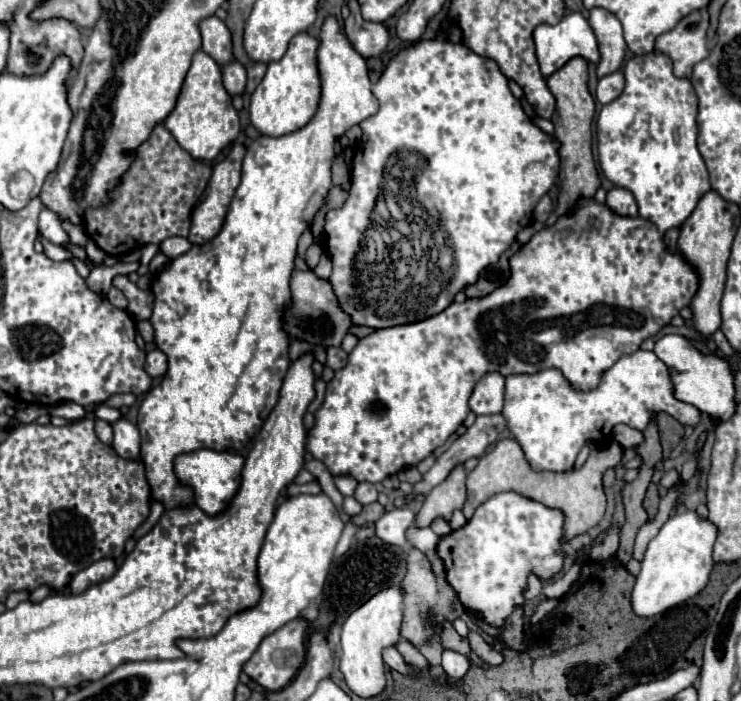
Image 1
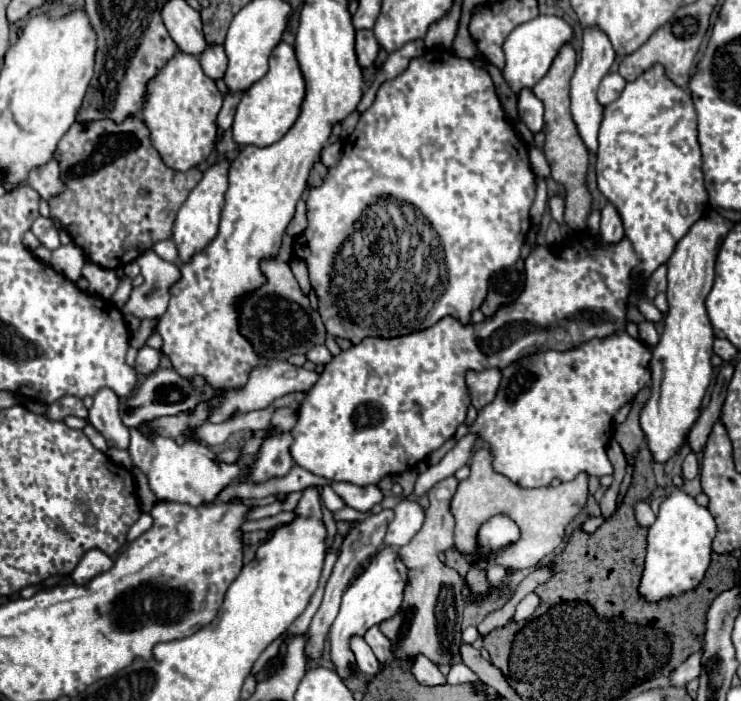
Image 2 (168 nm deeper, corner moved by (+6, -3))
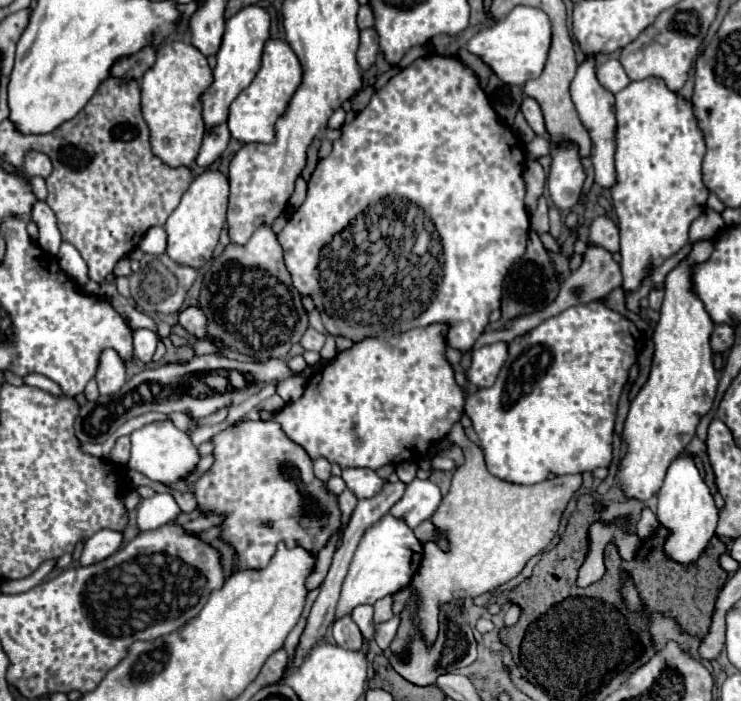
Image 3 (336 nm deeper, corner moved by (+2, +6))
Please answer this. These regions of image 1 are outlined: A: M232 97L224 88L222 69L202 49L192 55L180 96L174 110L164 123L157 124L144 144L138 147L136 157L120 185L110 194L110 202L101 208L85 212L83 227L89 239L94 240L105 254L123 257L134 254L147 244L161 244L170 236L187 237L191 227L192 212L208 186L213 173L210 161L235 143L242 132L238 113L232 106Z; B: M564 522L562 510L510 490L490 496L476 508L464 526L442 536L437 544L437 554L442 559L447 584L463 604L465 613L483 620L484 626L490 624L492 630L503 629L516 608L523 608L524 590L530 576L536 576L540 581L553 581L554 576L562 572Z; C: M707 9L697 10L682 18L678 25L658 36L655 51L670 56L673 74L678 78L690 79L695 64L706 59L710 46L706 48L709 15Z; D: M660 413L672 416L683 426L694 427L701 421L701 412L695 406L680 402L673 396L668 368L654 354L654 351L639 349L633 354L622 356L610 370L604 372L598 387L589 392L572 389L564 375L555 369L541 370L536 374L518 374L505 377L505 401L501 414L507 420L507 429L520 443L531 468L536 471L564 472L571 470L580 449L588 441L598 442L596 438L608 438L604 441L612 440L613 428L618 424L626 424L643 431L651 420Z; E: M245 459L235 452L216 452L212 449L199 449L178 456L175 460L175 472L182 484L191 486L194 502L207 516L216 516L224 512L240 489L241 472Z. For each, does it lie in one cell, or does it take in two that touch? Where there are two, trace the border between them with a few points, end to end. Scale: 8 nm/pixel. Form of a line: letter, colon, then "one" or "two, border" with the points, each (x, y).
A: two, border (163, 123), (181, 147), (194, 158), (209, 162)
B: one
C: one
D: one
E: one

